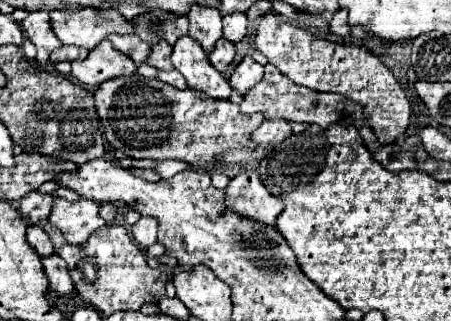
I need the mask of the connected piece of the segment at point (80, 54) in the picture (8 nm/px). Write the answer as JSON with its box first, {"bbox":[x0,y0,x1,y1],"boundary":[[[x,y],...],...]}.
{"bbox":[51,46,89,62],"boundary":[[[61,46],[51,54],[53,62],[61,62],[61,60],[83,60],[89,52],[81,46]]]}

